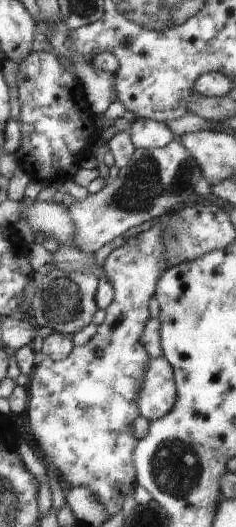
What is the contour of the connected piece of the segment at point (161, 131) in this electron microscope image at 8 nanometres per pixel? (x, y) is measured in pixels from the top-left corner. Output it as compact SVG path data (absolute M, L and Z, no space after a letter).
M150 118L135 119L129 130L131 142L135 148L158 149L167 146L172 141L180 142L183 135L173 133L164 121Z

